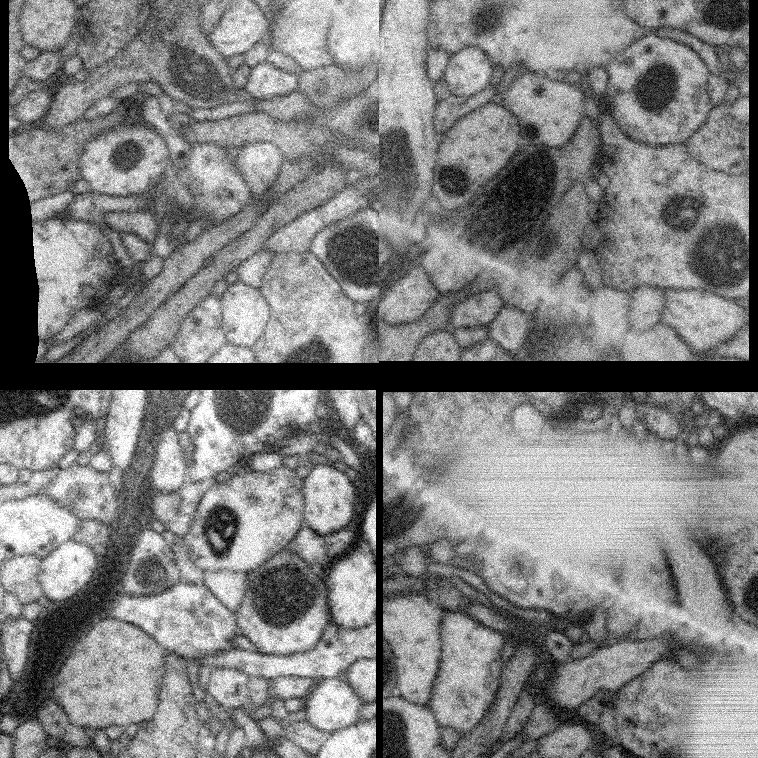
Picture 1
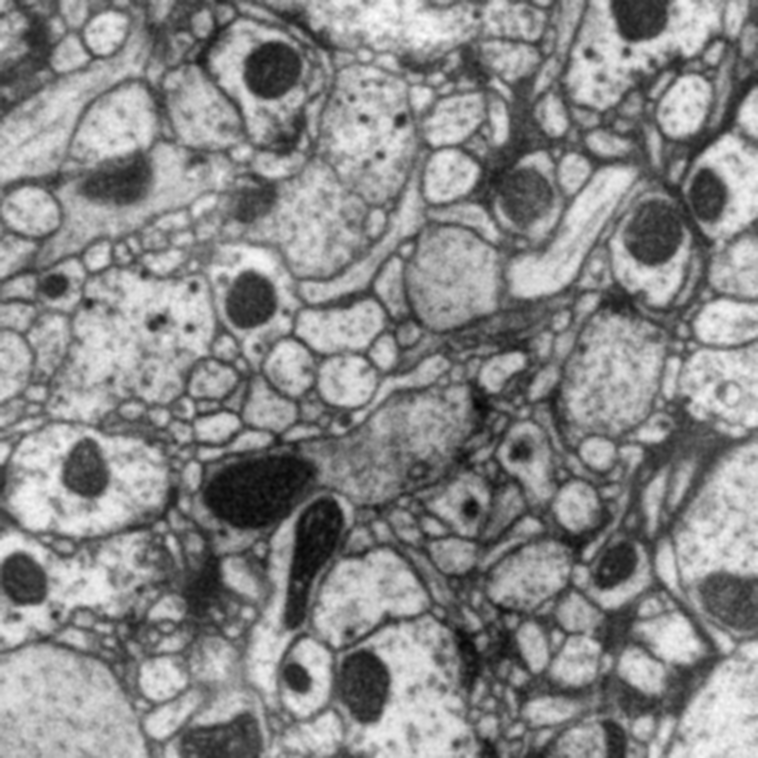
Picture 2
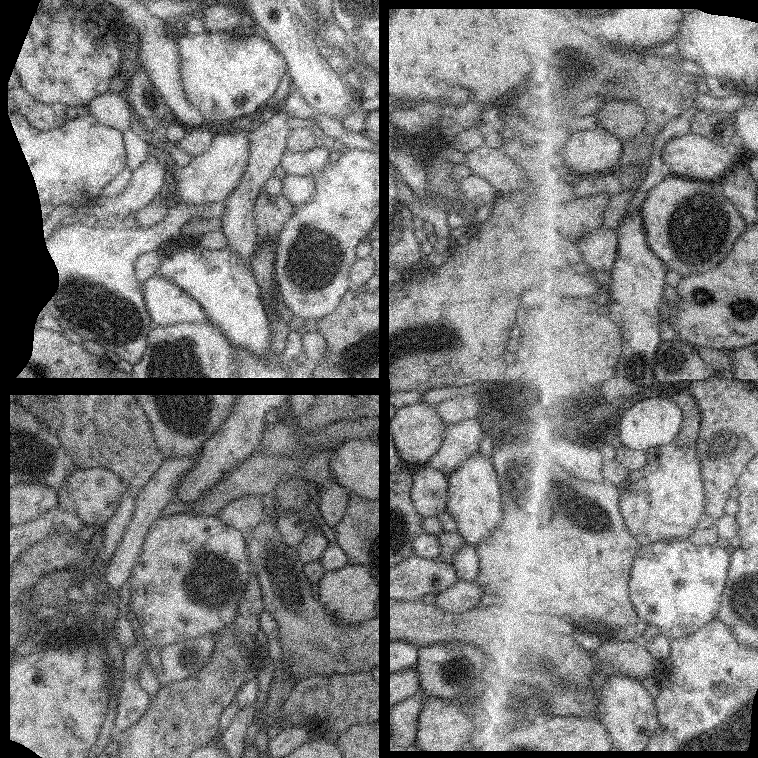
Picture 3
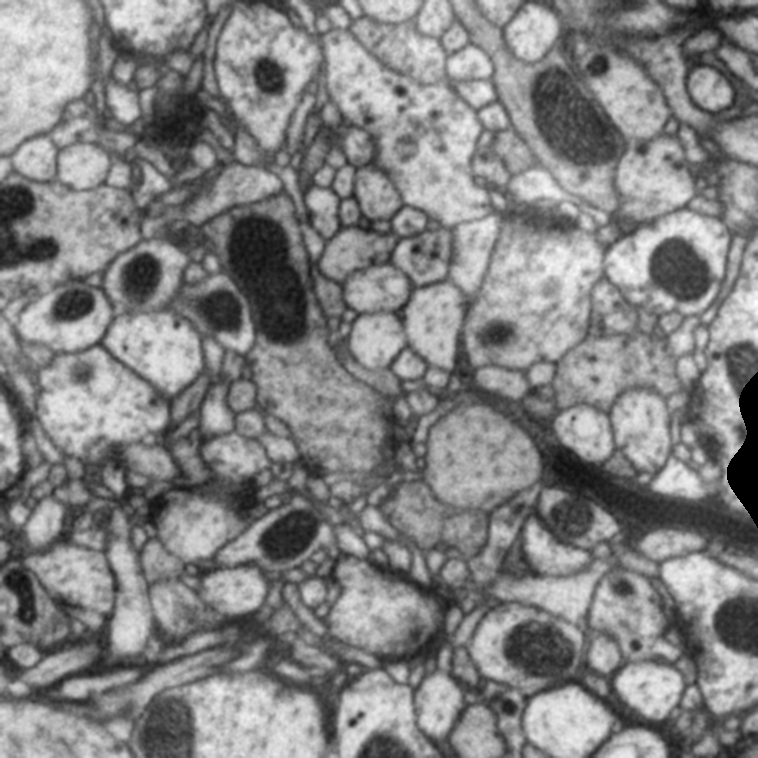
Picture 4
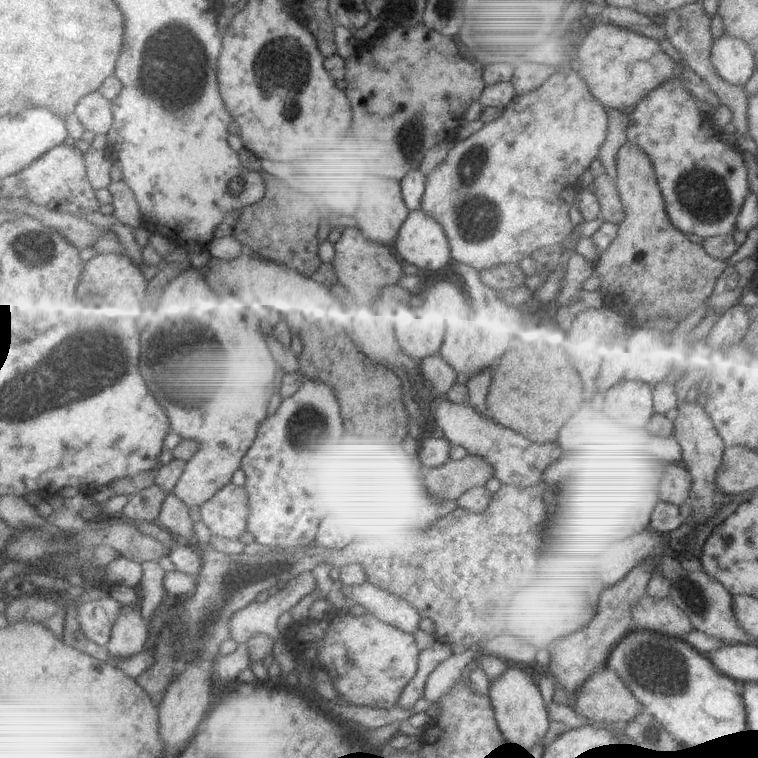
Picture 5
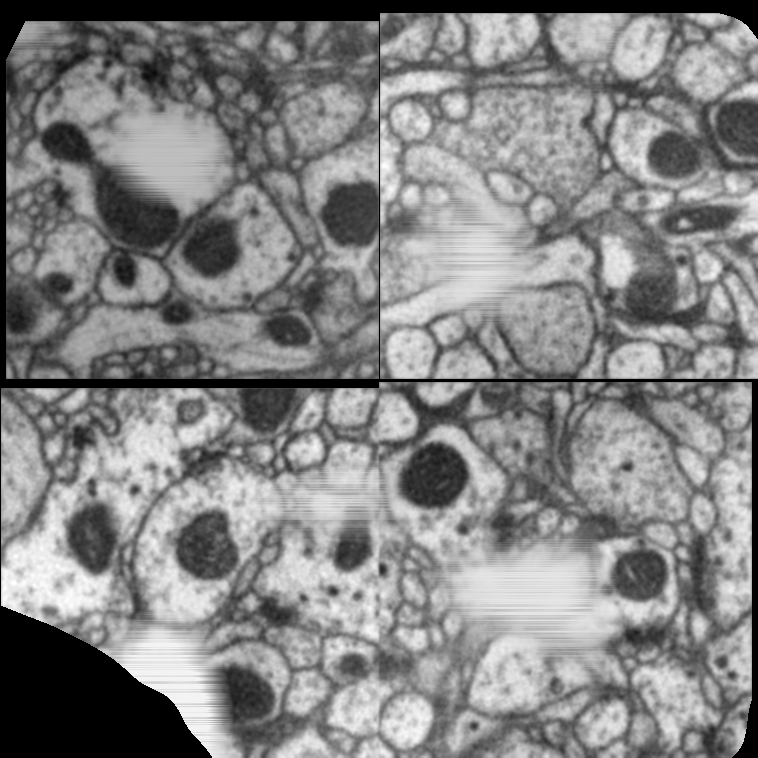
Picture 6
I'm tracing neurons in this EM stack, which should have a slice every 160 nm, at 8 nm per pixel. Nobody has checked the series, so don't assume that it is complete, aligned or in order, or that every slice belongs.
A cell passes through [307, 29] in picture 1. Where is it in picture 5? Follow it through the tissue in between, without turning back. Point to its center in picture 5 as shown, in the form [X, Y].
[363, 267]

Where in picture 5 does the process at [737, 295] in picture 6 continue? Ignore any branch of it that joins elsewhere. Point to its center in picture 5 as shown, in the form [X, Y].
[740, 471]

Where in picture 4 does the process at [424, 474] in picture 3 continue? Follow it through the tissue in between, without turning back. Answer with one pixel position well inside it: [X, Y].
[426, 257]

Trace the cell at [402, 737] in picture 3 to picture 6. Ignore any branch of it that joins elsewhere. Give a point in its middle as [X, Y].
[347, 658]

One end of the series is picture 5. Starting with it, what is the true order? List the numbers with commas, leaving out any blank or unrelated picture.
5, 6, 2, 4, 1, 3

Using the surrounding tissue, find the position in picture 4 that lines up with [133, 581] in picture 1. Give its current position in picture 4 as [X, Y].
[575, 494]

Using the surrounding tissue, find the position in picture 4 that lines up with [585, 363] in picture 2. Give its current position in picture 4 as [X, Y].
[399, 585]

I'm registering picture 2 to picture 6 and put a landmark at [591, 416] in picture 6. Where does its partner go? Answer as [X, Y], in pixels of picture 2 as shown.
[385, 181]

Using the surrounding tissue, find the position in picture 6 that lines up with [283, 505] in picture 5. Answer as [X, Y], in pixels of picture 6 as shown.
[361, 144]

